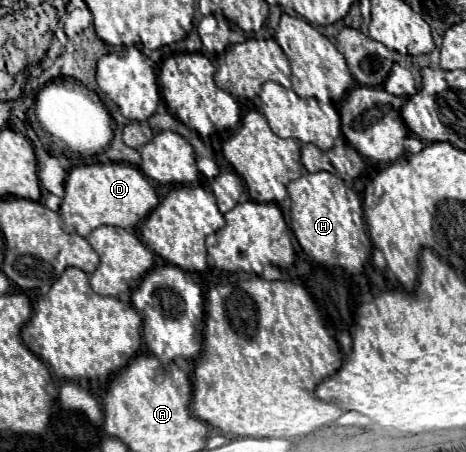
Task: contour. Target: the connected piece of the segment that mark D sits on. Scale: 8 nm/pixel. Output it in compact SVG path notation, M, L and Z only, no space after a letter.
M120 162L90 164L78 166L68 174L66 196L60 206L60 216L64 220L64 232L88 238L88 234L98 226L134 228L152 212L152 206L156 206L156 202L158 196L154 186L138 168Z

